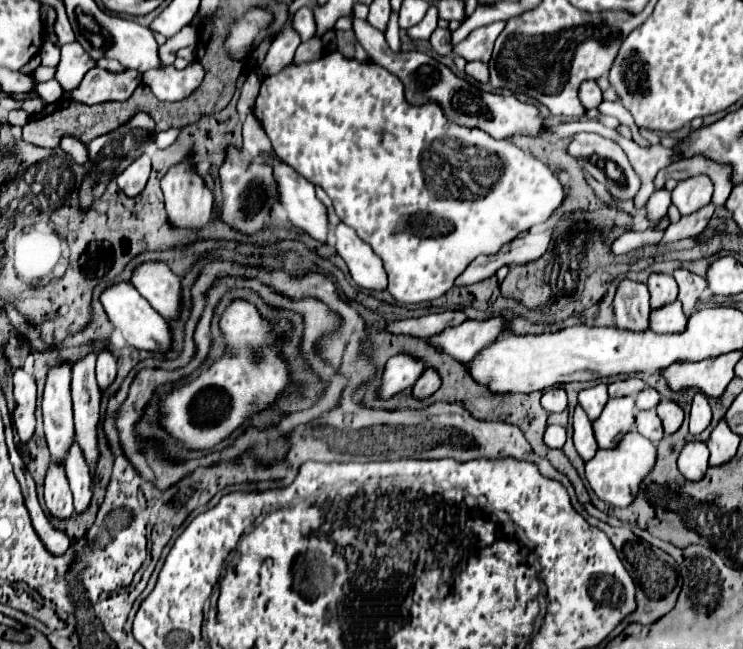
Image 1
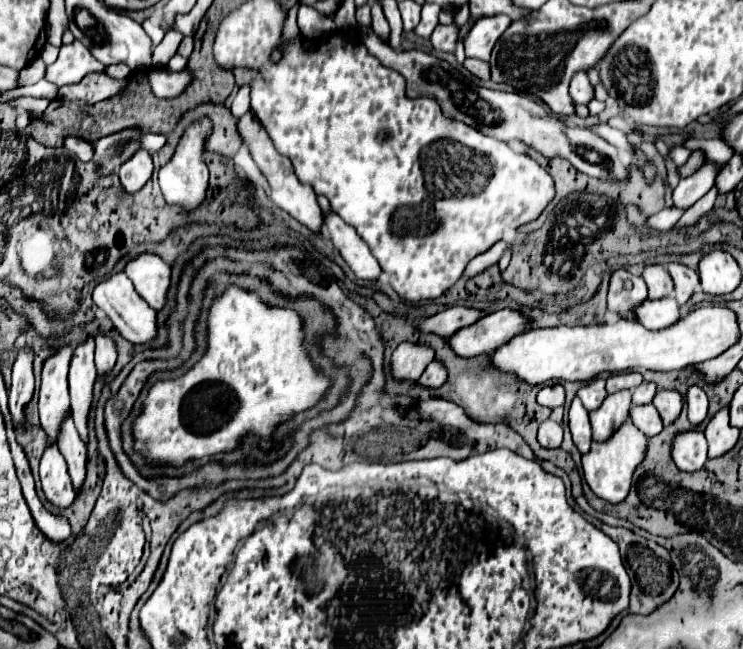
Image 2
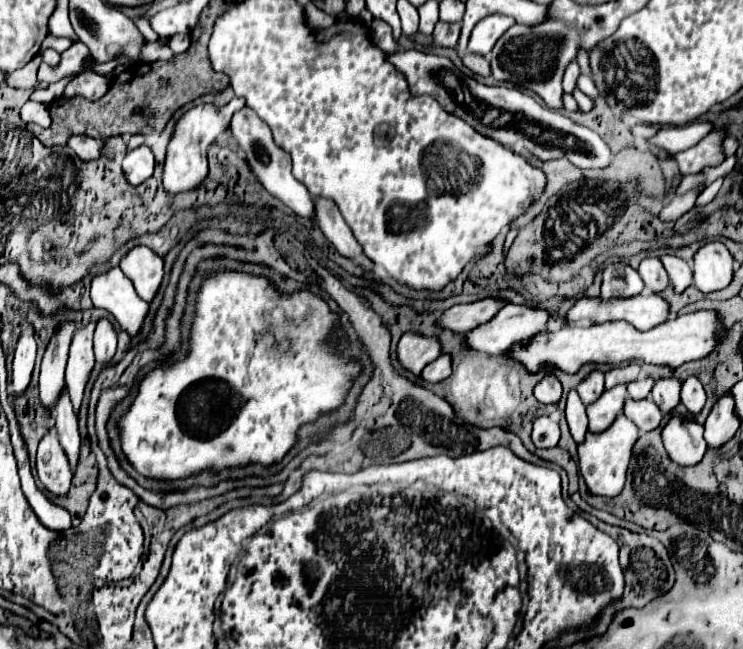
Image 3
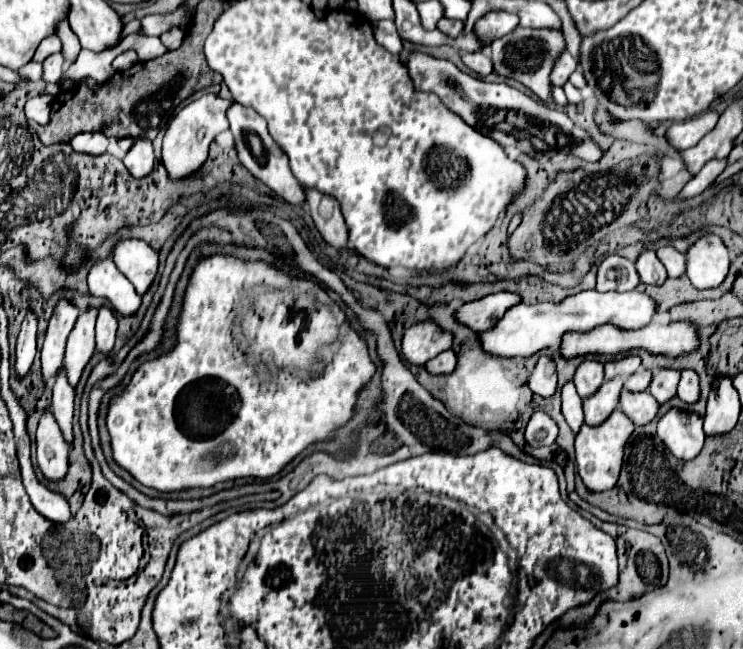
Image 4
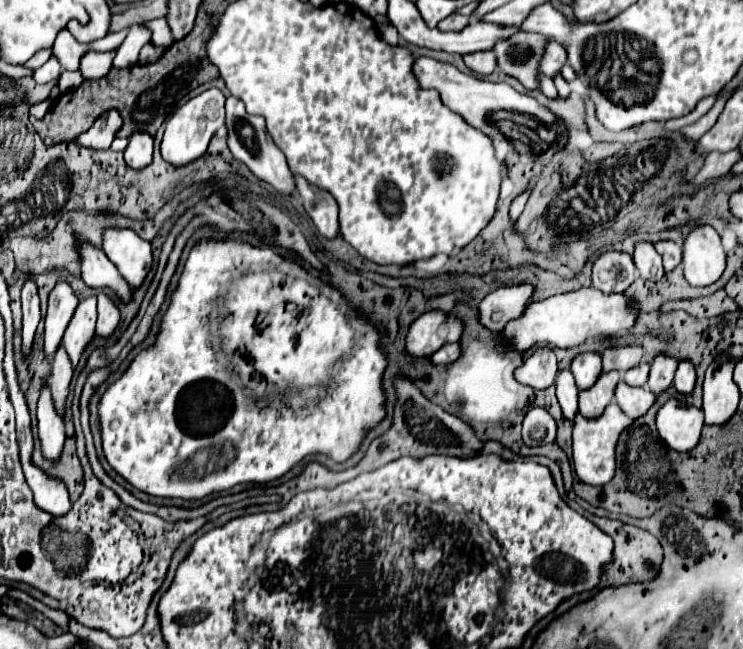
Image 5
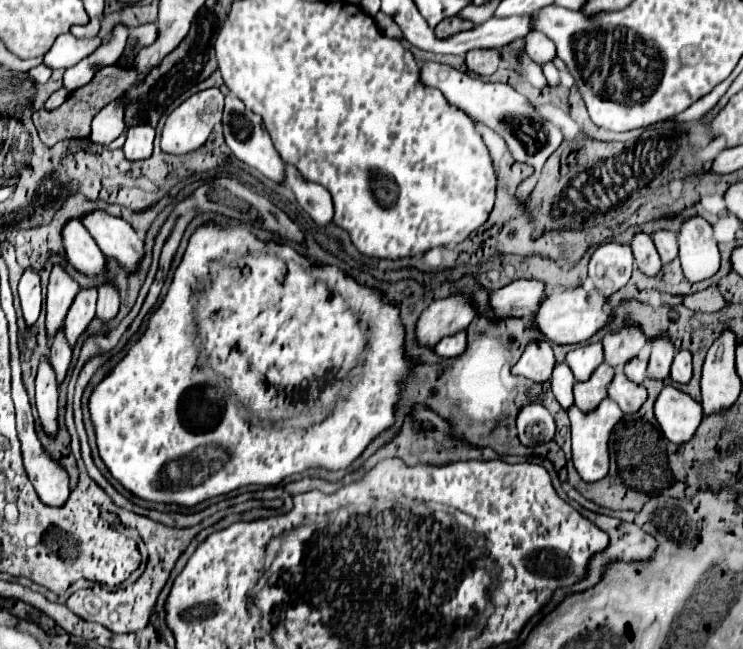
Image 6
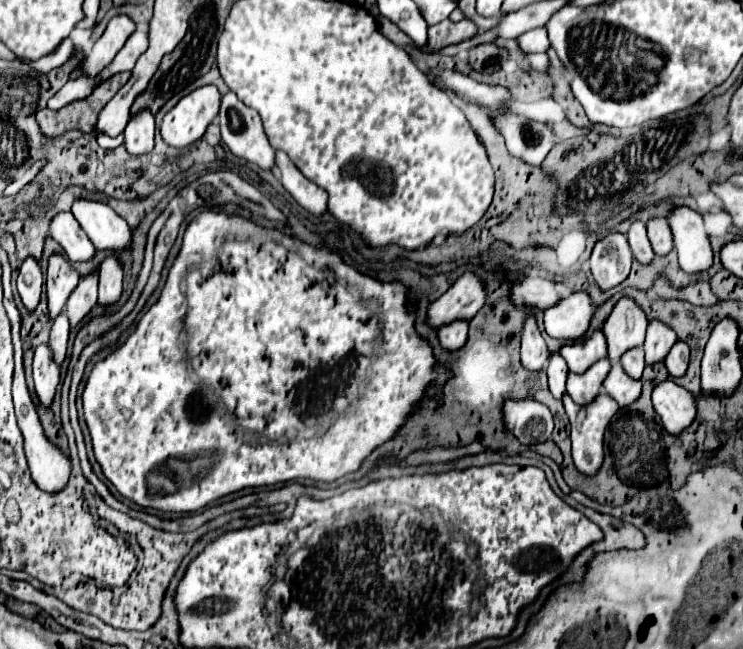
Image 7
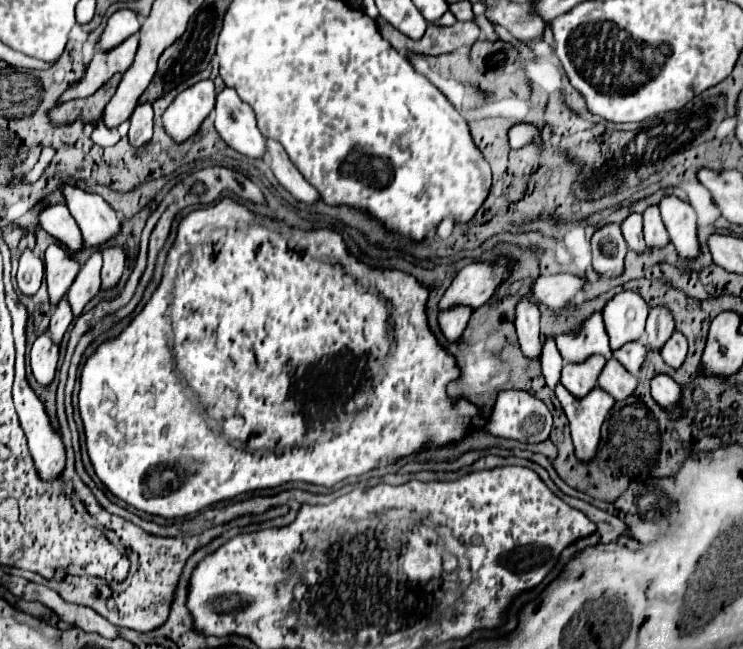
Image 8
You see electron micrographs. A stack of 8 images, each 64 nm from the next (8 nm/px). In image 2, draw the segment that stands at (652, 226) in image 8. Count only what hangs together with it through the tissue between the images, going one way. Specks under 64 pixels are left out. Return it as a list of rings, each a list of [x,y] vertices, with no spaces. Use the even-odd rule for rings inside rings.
[[[668,262],[666,270],[670,272],[672,280],[674,280],[674,296],[678,300],[678,304],[682,306],[682,312],[690,312],[690,306],[686,304],[692,296],[692,292],[698,286],[698,274],[696,270],[680,264],[680,262]]]

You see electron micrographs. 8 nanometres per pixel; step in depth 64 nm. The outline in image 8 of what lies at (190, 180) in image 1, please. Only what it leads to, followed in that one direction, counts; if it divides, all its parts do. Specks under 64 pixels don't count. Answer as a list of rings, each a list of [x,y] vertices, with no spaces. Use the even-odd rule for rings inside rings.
[[[200,80],[192,88],[180,92],[162,114],[162,124],[176,142],[194,136],[202,120],[212,112],[216,102],[216,88],[212,80]]]

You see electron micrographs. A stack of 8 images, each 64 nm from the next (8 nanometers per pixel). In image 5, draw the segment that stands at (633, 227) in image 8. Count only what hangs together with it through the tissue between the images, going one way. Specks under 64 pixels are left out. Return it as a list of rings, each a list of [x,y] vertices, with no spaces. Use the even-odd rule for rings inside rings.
[[[636,242],[632,258],[634,258],[636,270],[638,270],[638,274],[642,278],[660,280],[664,276],[662,258],[660,258],[660,254],[654,250],[654,246],[650,242]]]

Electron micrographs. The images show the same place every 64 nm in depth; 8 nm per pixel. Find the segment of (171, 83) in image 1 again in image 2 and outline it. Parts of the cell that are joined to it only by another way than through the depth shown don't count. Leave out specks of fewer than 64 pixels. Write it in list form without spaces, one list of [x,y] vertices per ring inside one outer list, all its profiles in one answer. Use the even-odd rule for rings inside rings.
[[[152,68],[150,74],[148,74],[148,78],[150,78],[152,90],[154,90],[156,96],[160,96],[160,98],[172,98],[172,96],[178,96],[180,92],[184,92],[184,88],[192,80],[192,74],[188,70],[170,72],[170,70]]]

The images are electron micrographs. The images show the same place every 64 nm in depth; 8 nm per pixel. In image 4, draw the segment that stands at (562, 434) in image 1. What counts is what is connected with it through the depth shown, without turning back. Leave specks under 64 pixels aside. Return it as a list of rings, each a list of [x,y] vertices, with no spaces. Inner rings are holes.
[[[536,410],[528,424],[526,424],[526,430],[524,430],[524,438],[530,446],[538,448],[538,446],[550,446],[554,444],[558,436],[558,426],[556,422],[542,410]]]

